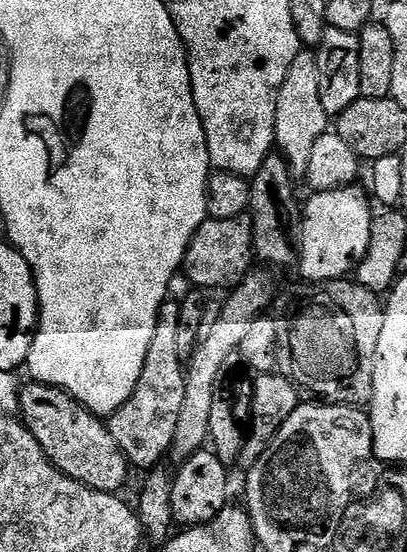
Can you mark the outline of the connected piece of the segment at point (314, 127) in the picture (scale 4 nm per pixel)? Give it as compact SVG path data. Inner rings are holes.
M312 52L298 53L295 63L287 71L287 79L283 79L283 87L277 96L275 111L275 145L280 156L289 165L289 172L294 178L304 178L307 171L307 159L311 157L311 147L319 139L319 135L330 132L331 115L323 111L323 103L319 100L319 67L317 58Z

